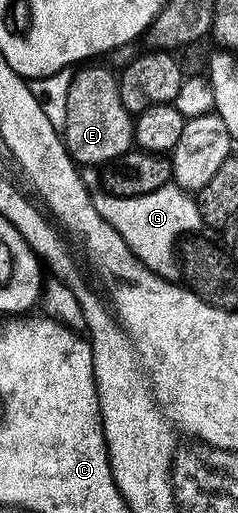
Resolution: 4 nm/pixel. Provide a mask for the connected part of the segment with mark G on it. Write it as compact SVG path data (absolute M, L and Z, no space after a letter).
M173 182L160 186L160 190L152 190L152 194L132 198L111 196L105 190L99 192L94 196L96 210L121 234L124 242L128 242L136 258L140 258L140 262L144 262L144 266L148 266L156 274L167 278L177 277L180 260L176 249L180 241L197 233L194 232L197 228L203 227L197 199Z

